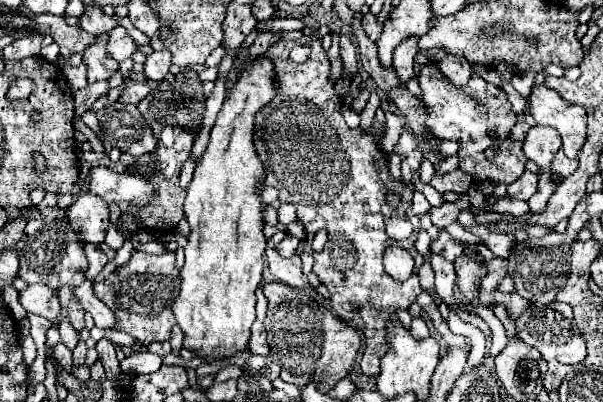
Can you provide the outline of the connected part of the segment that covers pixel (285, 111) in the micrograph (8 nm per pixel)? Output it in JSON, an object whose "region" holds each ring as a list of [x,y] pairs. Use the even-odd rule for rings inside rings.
{"region":[[[303,35],[297,41],[281,39],[265,53],[269,59],[273,59],[277,69],[277,81],[279,81],[279,95],[265,105],[255,117],[255,147],[257,153],[267,169],[267,185],[273,185],[279,189],[279,201],[291,201],[297,207],[297,217],[305,225],[307,237],[305,247],[311,249],[313,235],[319,229],[327,229],[329,241],[323,249],[323,253],[313,253],[315,267],[313,271],[317,277],[325,283],[325,287],[331,293],[331,307],[339,313],[343,319],[351,319],[353,327],[357,327],[363,333],[363,353],[361,353],[361,371],[365,375],[377,377],[379,375],[379,361],[387,351],[385,343],[385,321],[395,317],[395,309],[407,309],[415,297],[421,293],[417,269],[423,263],[423,257],[415,255],[415,269],[413,275],[407,281],[395,281],[389,273],[383,269],[383,251],[391,245],[391,239],[385,233],[385,217],[406,216],[406,211],[412,206],[413,191],[410,191],[401,181],[397,181],[390,175],[387,155],[381,151],[379,141],[383,137],[383,129],[349,129],[343,113],[341,113],[341,97],[335,93],[335,83],[331,81],[331,61],[327,57],[327,51],[323,49],[321,41],[317,37]],[[307,43],[311,45],[311,57],[297,65],[289,59],[289,51],[293,45]],[[387,189],[399,189],[403,193],[403,203],[397,209],[391,209],[385,203]]]}

